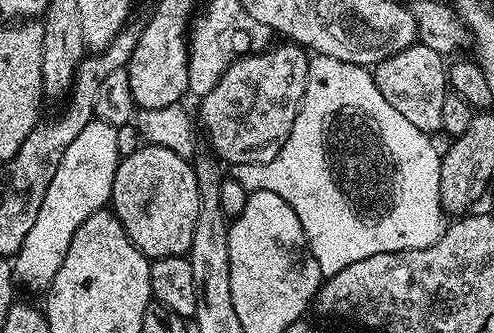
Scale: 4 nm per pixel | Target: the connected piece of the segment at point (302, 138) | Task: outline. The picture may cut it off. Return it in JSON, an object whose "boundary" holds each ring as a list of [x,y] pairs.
{"boundary":[[[314,54],[308,64],[308,80],[304,88],[304,100],[300,104],[296,124],[292,124],[292,132],[288,136],[288,140],[284,140],[284,148],[280,148],[280,152],[271,162],[265,162],[262,166],[233,167],[232,177],[249,192],[256,190],[276,192],[276,196],[284,196],[284,200],[288,200],[288,204],[292,204],[292,212],[296,212],[296,216],[300,216],[300,224],[306,233],[306,244],[310,255],[316,260],[322,275],[329,276],[348,268],[348,264],[356,264],[356,260],[364,260],[368,256],[376,256],[380,252],[415,250],[436,244],[436,240],[442,235],[448,222],[444,217],[440,200],[442,154],[434,147],[434,140],[431,135],[416,128],[416,124],[404,120],[404,116],[400,116],[400,112],[396,112],[396,108],[392,108],[392,104],[388,104],[388,100],[384,100],[380,88],[376,88],[373,73],[367,67],[348,64],[344,60],[336,60],[332,56]]]}

